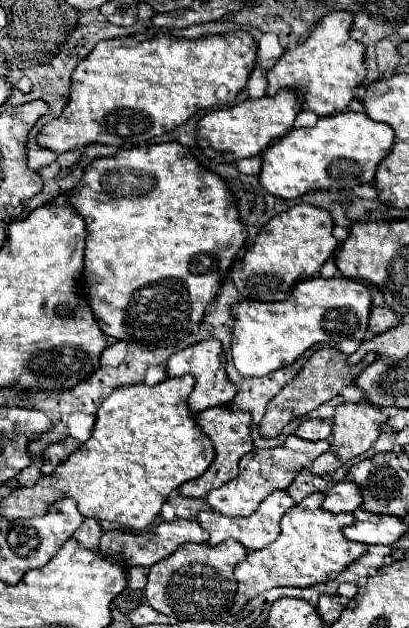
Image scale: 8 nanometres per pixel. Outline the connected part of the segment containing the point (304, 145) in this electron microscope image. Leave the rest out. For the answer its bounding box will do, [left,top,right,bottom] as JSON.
[259,110,393,200]

